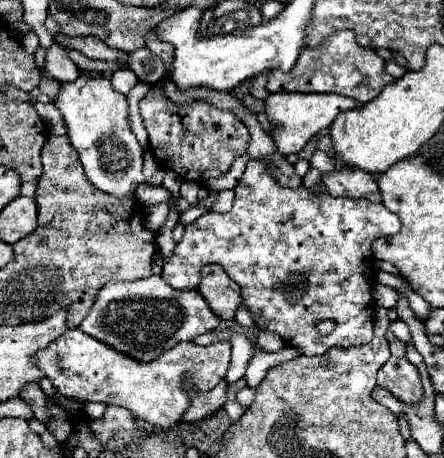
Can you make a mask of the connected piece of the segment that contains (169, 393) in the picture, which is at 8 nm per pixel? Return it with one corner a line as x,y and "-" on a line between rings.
69,329
59,339
55,339
47,349
35,353
37,367
51,379
51,383
69,399
77,399
81,403
99,401
107,405
127,407
135,413
137,419
147,421
157,427
169,427
179,423
185,409
189,407
189,399
185,389
181,387
181,375
191,373
191,381
197,391
211,391
229,369
231,343
215,341
211,345
199,347
195,343
179,343
159,359
151,363
131,361
131,357
123,357
115,353
109,345
87,337
81,329

